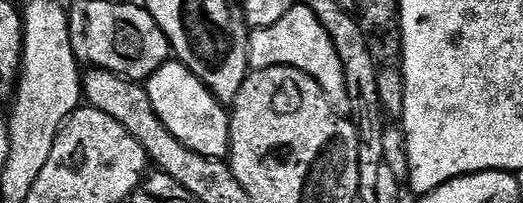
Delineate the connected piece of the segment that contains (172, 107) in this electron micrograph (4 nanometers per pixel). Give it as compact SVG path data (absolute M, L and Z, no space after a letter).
M169 59L155 75L148 78L146 88L158 119L162 119L174 139L203 157L227 158L230 143L229 110L185 65Z

